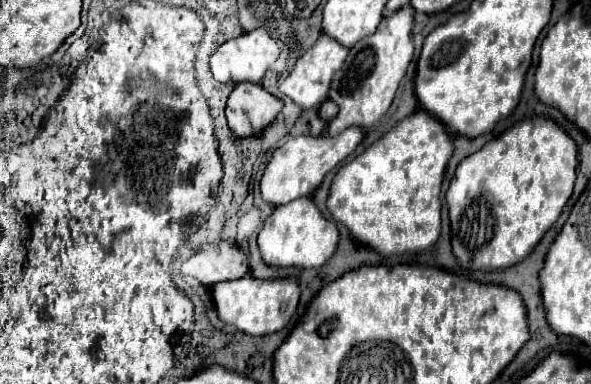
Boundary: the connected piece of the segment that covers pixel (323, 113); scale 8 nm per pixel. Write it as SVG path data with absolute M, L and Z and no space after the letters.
M326 100L326 102L320 106L320 118L322 118L324 122L330 122L336 114L338 114L338 104L334 104L332 100Z

